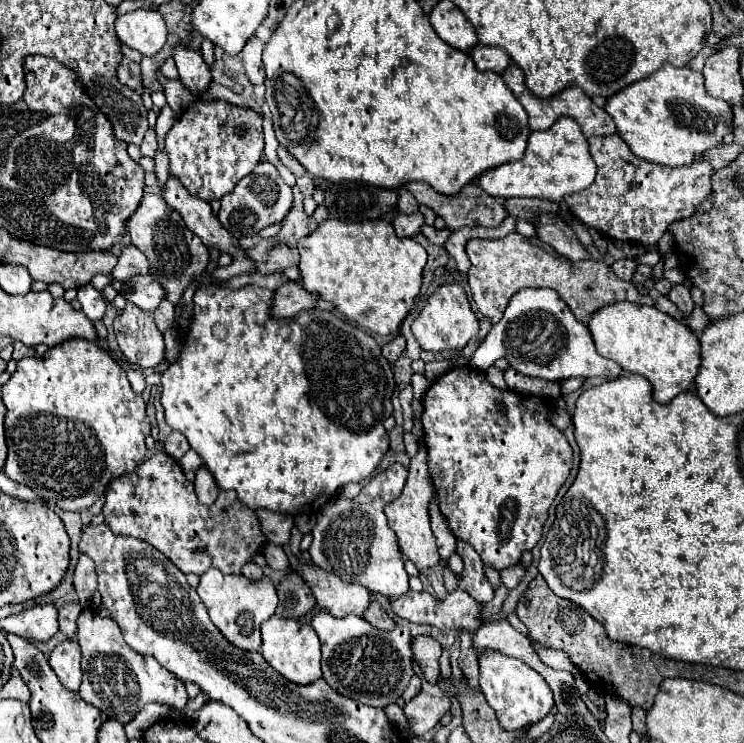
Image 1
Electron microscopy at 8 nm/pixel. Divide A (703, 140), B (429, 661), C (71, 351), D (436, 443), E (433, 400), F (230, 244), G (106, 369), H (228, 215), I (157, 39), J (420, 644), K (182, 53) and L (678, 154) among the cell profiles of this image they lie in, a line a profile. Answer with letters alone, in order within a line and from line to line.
A L
B J
C G
D E
F
H
I
K

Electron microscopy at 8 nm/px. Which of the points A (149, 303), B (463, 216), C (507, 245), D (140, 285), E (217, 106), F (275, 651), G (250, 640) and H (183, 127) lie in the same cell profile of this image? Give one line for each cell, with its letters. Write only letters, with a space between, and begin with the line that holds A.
A D
B
C
E H
F
G

